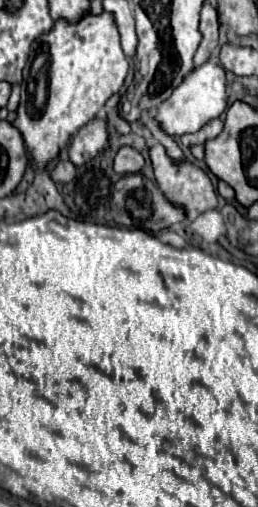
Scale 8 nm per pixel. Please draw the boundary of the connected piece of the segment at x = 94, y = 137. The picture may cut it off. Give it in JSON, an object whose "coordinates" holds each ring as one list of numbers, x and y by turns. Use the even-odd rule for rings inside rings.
{"coordinates":[[93,119,71,137,67,153,73,165,83,165,105,147,107,147,107,123,105,119]]}

